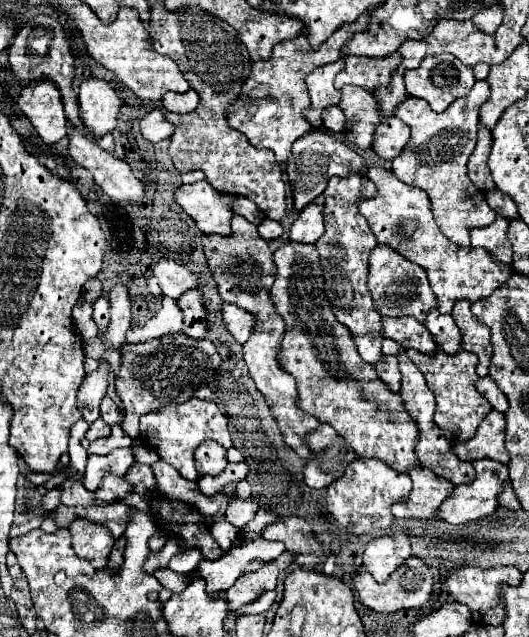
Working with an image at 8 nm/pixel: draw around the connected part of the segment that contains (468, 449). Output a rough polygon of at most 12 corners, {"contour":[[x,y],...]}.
{"contour":[[491,411],[475,437],[453,445],[461,461],[507,465],[505,415]]}

